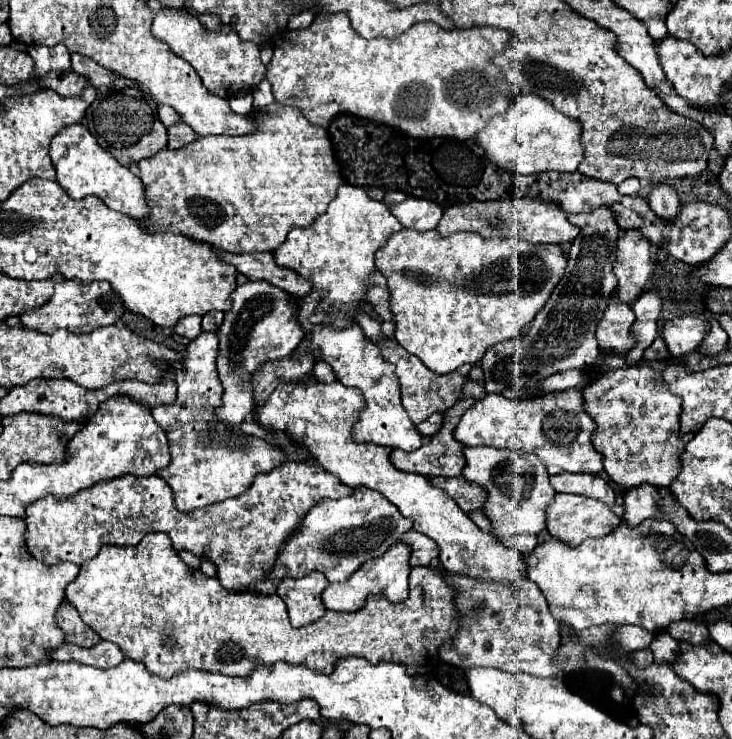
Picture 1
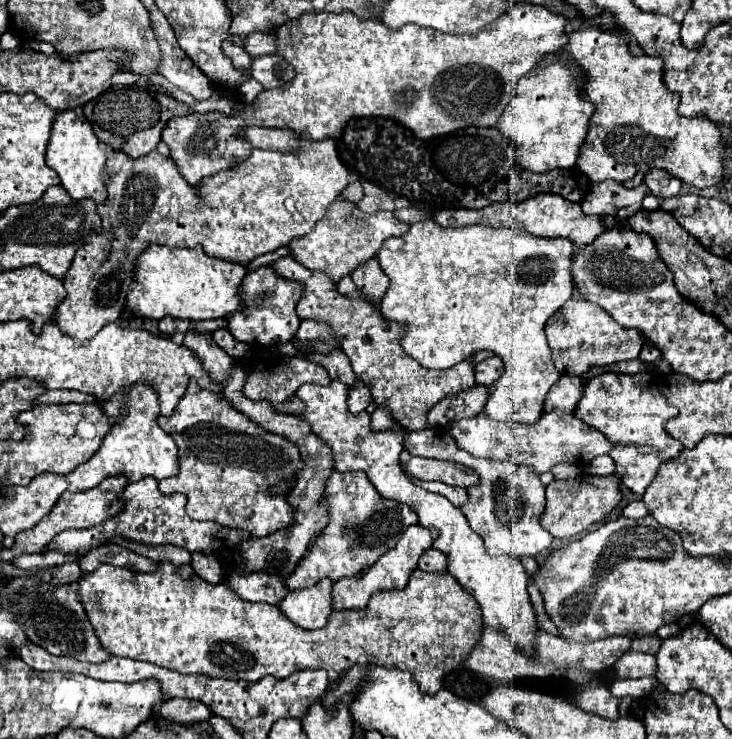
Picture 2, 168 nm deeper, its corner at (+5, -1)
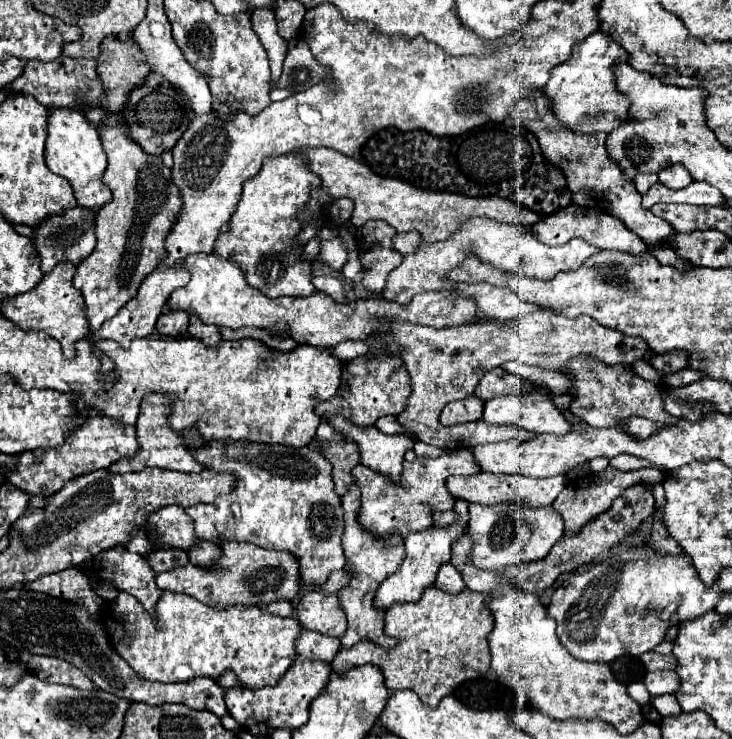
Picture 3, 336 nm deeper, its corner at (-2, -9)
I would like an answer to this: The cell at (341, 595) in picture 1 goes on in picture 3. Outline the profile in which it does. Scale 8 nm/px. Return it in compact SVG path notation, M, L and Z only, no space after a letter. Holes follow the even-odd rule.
M456 500L454 512L460 514L460 518L450 528L428 528L428 530L422 530L422 532L408 534L408 538L404 540L404 546L406 546L404 562L398 566L398 570L394 574L390 574L378 586L378 592L376 592L376 598L374 598L374 608L376 610L384 610L394 602L416 602L416 600L420 600L424 588L434 584L436 570L444 562L450 562L450 546L462 534L464 526L468 524L468 502L466 500Z

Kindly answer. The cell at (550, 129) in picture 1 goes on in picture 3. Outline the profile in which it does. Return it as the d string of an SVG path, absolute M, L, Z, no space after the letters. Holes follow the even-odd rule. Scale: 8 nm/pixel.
M594 32L584 42L578 42L572 48L572 56L568 62L562 62L550 70L550 80L542 88L544 96L550 100L550 110L556 120L578 134L594 134L606 132L610 134L618 124L622 124L628 116L628 100L616 92L614 76L610 66L618 60L626 60L628 56L612 36Z

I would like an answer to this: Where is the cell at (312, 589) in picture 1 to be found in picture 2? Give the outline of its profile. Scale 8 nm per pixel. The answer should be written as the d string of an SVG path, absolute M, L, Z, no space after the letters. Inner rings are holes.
M323 578L311 588L291 590L287 598L281 600L279 608L287 614L291 622L305 630L323 628L327 624L329 614L333 612L331 588L333 582L329 578Z

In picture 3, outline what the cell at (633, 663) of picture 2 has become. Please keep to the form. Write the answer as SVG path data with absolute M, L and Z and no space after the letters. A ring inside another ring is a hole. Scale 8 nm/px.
M664 670L664 672L648 672L644 678L642 678L644 686L648 688L648 692L652 696L660 696L660 694L672 694L676 688L678 688L678 676L676 672L672 670Z

